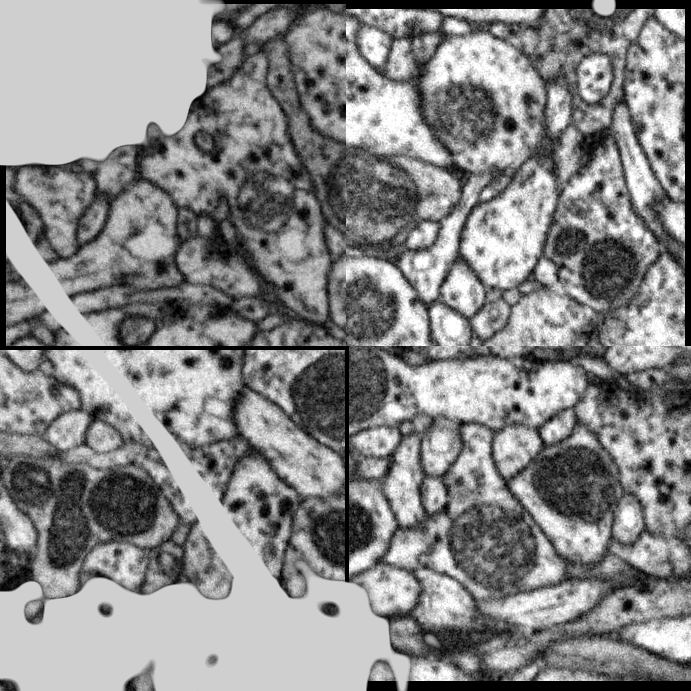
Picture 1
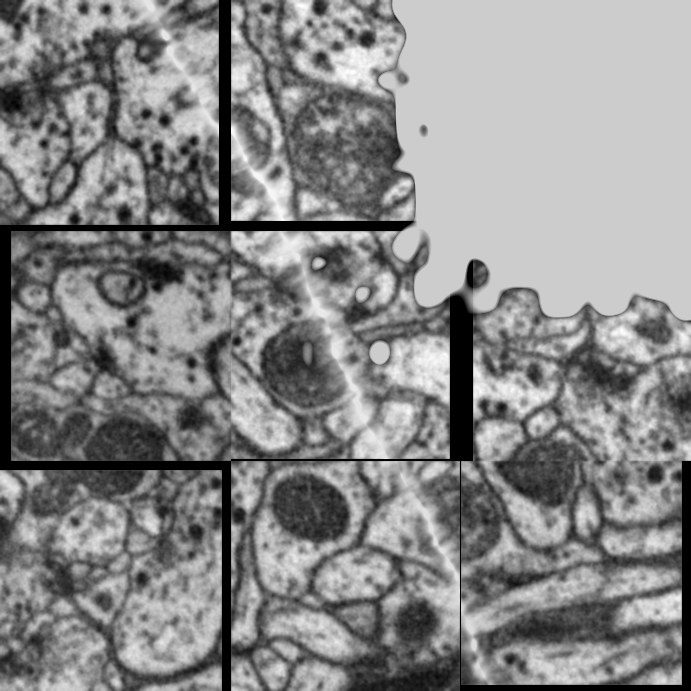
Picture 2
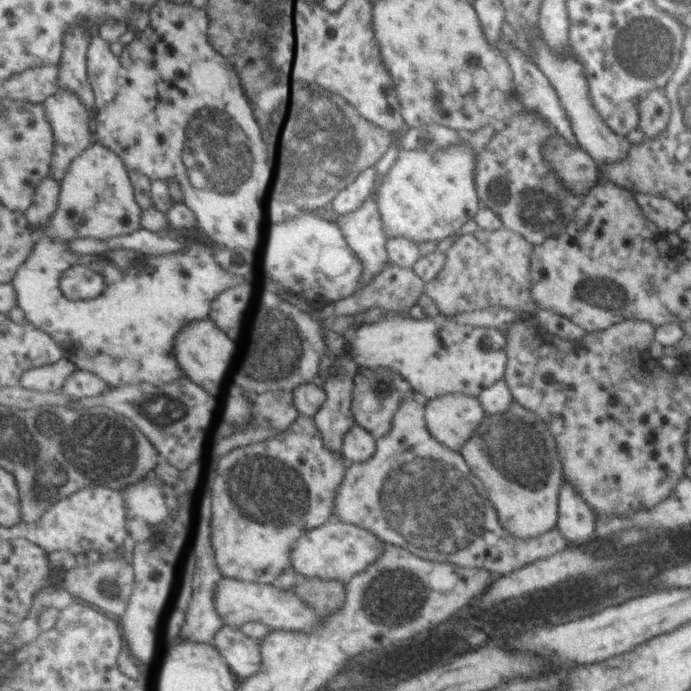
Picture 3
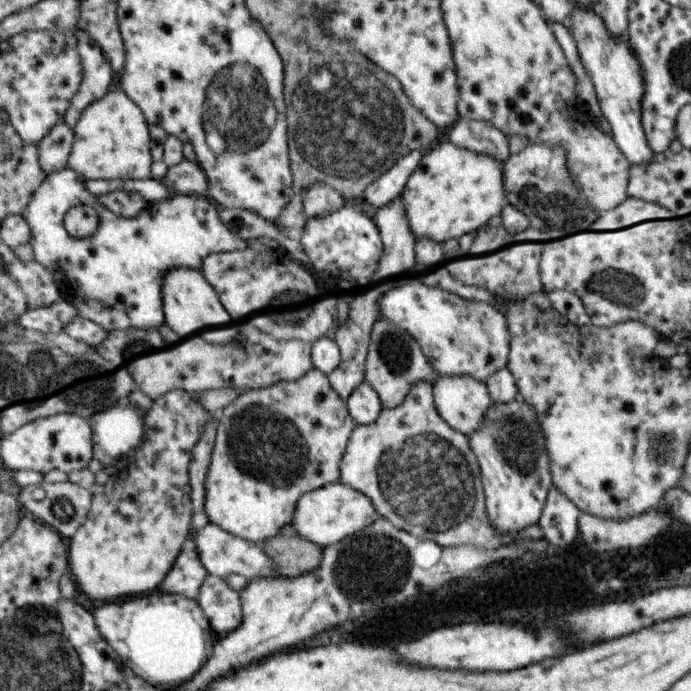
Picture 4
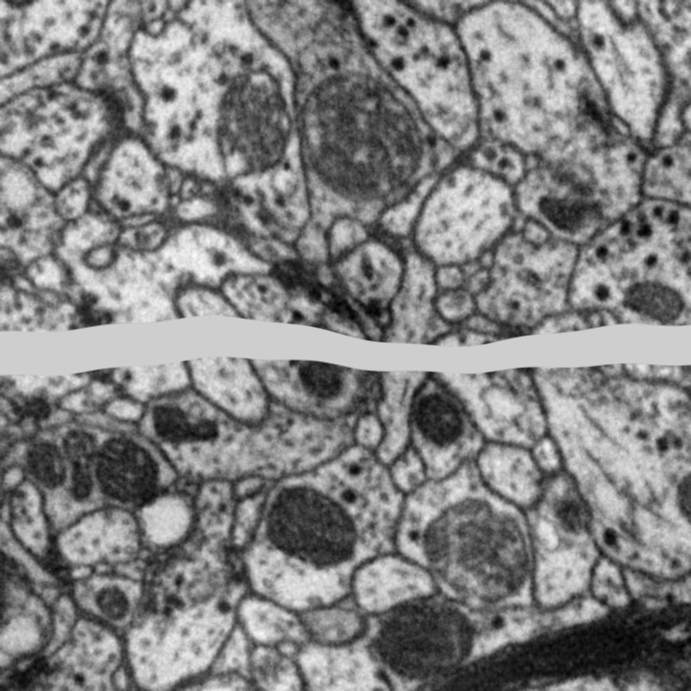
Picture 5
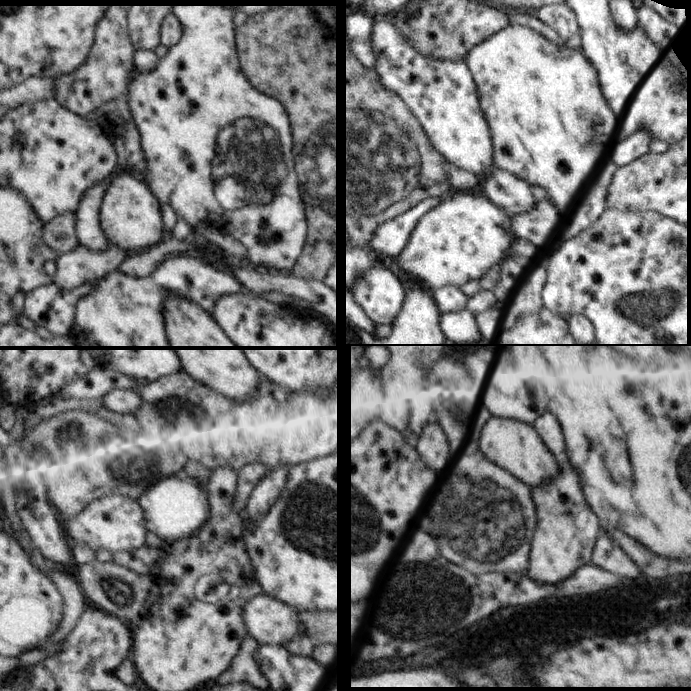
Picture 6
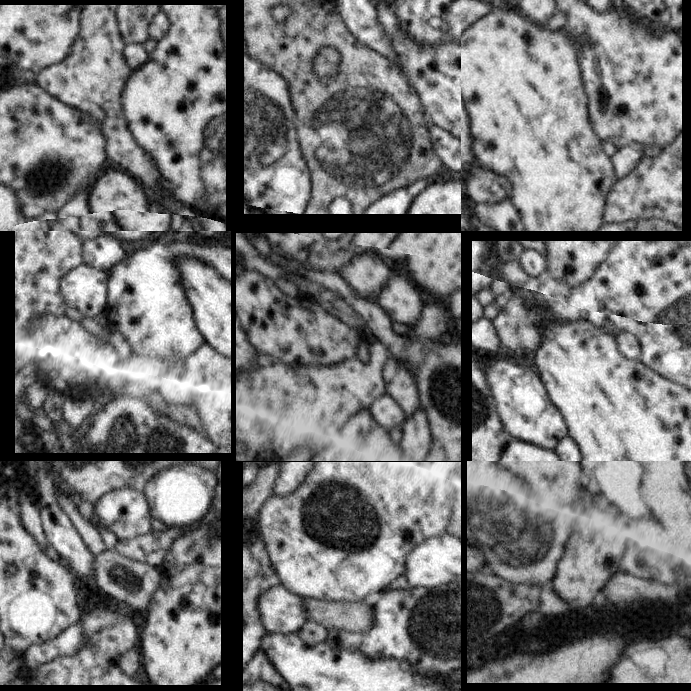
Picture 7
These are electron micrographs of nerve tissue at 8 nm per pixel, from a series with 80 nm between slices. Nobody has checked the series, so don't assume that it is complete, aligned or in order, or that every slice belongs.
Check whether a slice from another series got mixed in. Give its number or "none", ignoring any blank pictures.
none

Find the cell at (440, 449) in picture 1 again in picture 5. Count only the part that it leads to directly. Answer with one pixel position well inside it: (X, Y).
(442, 431)

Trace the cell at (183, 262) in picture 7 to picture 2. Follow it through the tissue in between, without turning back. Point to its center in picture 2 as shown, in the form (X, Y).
(248, 404)

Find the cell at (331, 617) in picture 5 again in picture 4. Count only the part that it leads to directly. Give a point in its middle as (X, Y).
(295, 556)

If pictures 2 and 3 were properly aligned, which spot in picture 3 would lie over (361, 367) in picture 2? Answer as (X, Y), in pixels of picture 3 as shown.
(327, 354)

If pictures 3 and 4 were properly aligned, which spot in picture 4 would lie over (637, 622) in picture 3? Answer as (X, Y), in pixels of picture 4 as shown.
(606, 621)

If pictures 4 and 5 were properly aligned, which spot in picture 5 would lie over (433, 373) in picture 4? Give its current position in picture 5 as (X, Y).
(472, 439)

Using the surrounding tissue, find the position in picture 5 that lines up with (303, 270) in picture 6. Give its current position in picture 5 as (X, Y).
(308, 244)

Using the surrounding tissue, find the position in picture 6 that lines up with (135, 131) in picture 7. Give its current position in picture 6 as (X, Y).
(149, 141)

